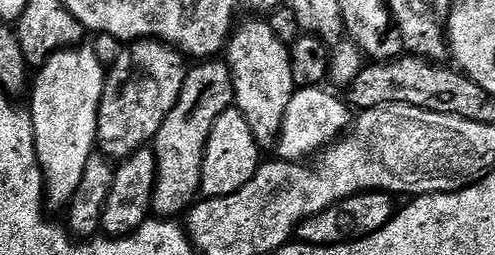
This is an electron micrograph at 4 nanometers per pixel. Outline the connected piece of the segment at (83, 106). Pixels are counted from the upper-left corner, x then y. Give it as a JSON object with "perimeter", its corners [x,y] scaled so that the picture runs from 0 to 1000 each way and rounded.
{"perimeter":[[[154,180],[131,188],[125,204],[107,212],[77,271],[73,306],[59,345],[63,376],[63,424],[59,451],[67,494],[67,541],[75,588],[75,635],[87,671],[87,745],[91,757],[91,800],[97,820],[133,820],[143,796],[147,757],[164,714],[180,620],[196,588],[196,463],[204,416],[204,369],[212,353],[216,290],[212,251],[200,239],[200,220],[178,180]]]}

